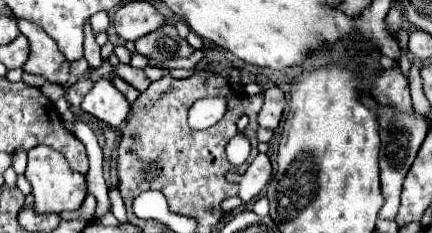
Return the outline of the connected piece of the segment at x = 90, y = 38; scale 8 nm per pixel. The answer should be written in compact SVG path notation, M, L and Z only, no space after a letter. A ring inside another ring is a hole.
M89 20L85 22L83 32L85 32L85 44L83 44L83 46L85 46L85 60L89 62L89 66L91 66L91 68L99 68L99 66L103 64L101 48L99 48L99 44L95 42L95 32L91 30Z

